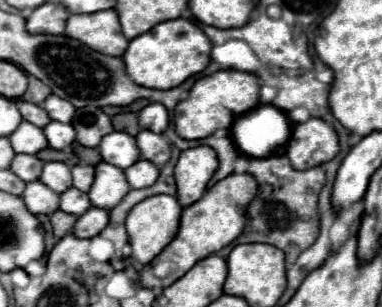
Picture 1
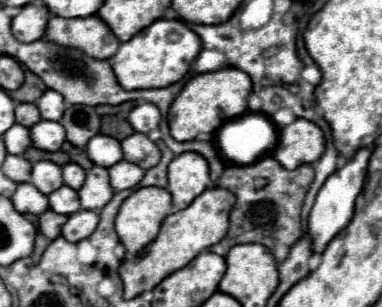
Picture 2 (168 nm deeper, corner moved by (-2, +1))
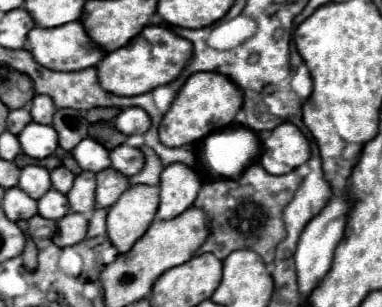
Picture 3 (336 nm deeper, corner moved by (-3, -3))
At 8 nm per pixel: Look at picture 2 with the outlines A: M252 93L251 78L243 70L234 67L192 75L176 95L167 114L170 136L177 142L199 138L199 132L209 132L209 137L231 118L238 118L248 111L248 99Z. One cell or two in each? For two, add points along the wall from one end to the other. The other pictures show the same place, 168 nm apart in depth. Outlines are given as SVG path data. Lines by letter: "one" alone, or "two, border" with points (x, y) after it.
A: one

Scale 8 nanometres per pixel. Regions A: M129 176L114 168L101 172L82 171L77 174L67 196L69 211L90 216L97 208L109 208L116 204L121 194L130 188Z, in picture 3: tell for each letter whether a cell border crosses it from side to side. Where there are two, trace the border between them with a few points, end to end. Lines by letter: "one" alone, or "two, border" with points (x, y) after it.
A: two, border (96, 173), (95, 204), (97, 206)

